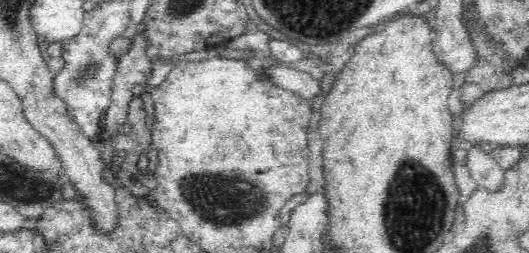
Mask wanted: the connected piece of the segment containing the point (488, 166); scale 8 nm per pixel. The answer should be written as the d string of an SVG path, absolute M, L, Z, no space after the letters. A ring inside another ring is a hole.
M472 147L467 153L467 168L479 188L496 193L504 187L505 169L489 153L479 147Z

